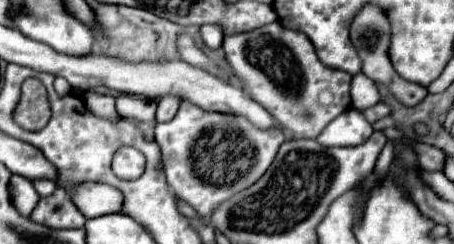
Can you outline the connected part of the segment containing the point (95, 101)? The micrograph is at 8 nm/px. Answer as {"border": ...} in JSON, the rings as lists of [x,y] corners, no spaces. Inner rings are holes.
{"border":[[[87,90],[83,94],[85,104],[89,106],[89,110],[93,110],[97,116],[103,118],[115,118],[117,110],[115,110],[115,98],[111,94],[99,94],[95,90]]]}

